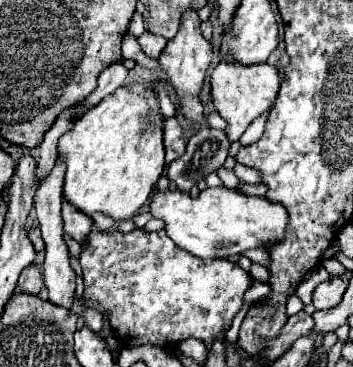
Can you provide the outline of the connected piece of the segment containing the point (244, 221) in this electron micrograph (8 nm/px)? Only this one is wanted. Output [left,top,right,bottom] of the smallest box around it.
[151,187,289,259]

